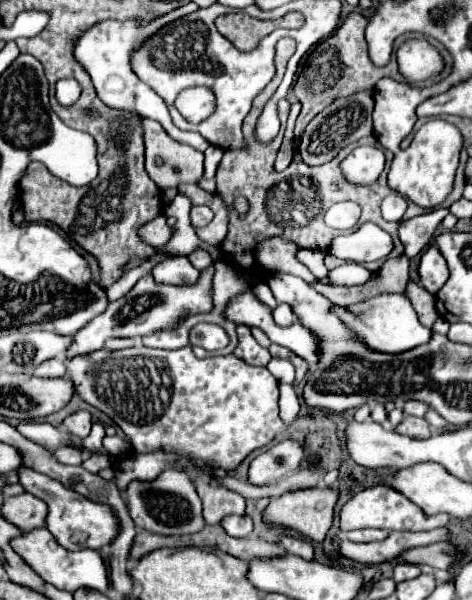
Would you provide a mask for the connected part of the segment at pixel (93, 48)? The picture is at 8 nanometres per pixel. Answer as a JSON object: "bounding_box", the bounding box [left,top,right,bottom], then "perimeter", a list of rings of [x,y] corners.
{"bounding_box":[74,17,210,151],"perimeter":[[[158,17],[154,21],[150,21],[148,25],[144,23],[136,23],[134,21],[126,21],[126,23],[118,23],[118,21],[102,21],[94,27],[90,27],[76,43],[76,49],[74,49],[74,55],[76,59],[84,65],[84,69],[88,71],[88,75],[92,77],[92,83],[96,87],[96,93],[98,97],[108,105],[108,107],[114,107],[114,109],[130,109],[130,111],[136,111],[138,115],[142,117],[148,117],[148,119],[154,119],[158,123],[162,123],[162,127],[166,129],[166,133],[180,141],[180,143],[186,143],[186,145],[192,145],[196,147],[198,151],[204,151],[210,143],[200,135],[200,133],[188,133],[188,131],[182,131],[178,129],[172,119],[170,119],[170,113],[168,113],[168,107],[164,103],[164,99],[160,95],[156,95],[156,91],[152,91],[152,87],[148,87],[146,83],[142,83],[132,67],[130,67],[130,55],[134,51],[134,47],[138,47],[142,41],[146,41],[150,35],[154,35],[156,31],[160,31],[164,27],[164,19]]]}

